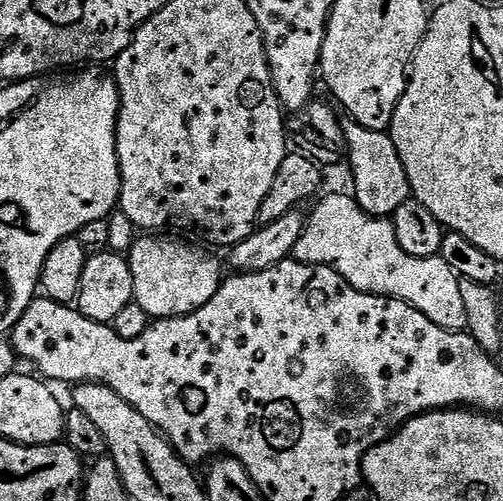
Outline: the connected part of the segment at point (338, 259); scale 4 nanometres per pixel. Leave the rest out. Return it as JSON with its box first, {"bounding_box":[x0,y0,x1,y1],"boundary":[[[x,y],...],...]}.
{"bounding_box":[293,194,461,322],"boundary":[[[331,194],[328,198],[320,197],[314,203],[315,211],[306,219],[301,240],[297,240],[293,258],[296,262],[306,262],[308,266],[328,266],[339,273],[353,288],[366,294],[376,294],[382,298],[399,298],[413,308],[417,308],[429,320],[439,322],[443,314],[443,298],[457,300],[461,296],[460,277],[445,264],[443,258],[418,258],[409,256],[401,244],[397,244],[395,229],[390,220],[374,218],[355,203],[354,197],[347,194]]]}

